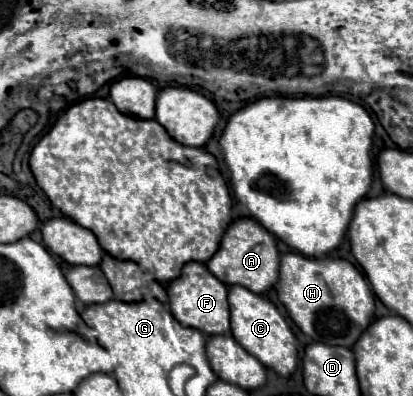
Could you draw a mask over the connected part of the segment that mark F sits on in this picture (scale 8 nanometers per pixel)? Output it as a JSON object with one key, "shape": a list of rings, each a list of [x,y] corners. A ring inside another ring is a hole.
{"shape":[[[185,263],[181,277],[175,279],[169,287],[169,305],[173,317],[183,327],[199,329],[205,335],[227,335],[229,333],[229,305],[227,305],[227,287],[209,273],[205,263]]]}

